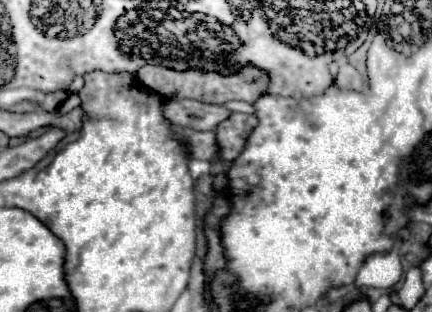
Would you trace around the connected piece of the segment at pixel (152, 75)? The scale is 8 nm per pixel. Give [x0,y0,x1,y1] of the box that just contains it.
[137,64,269,104]

